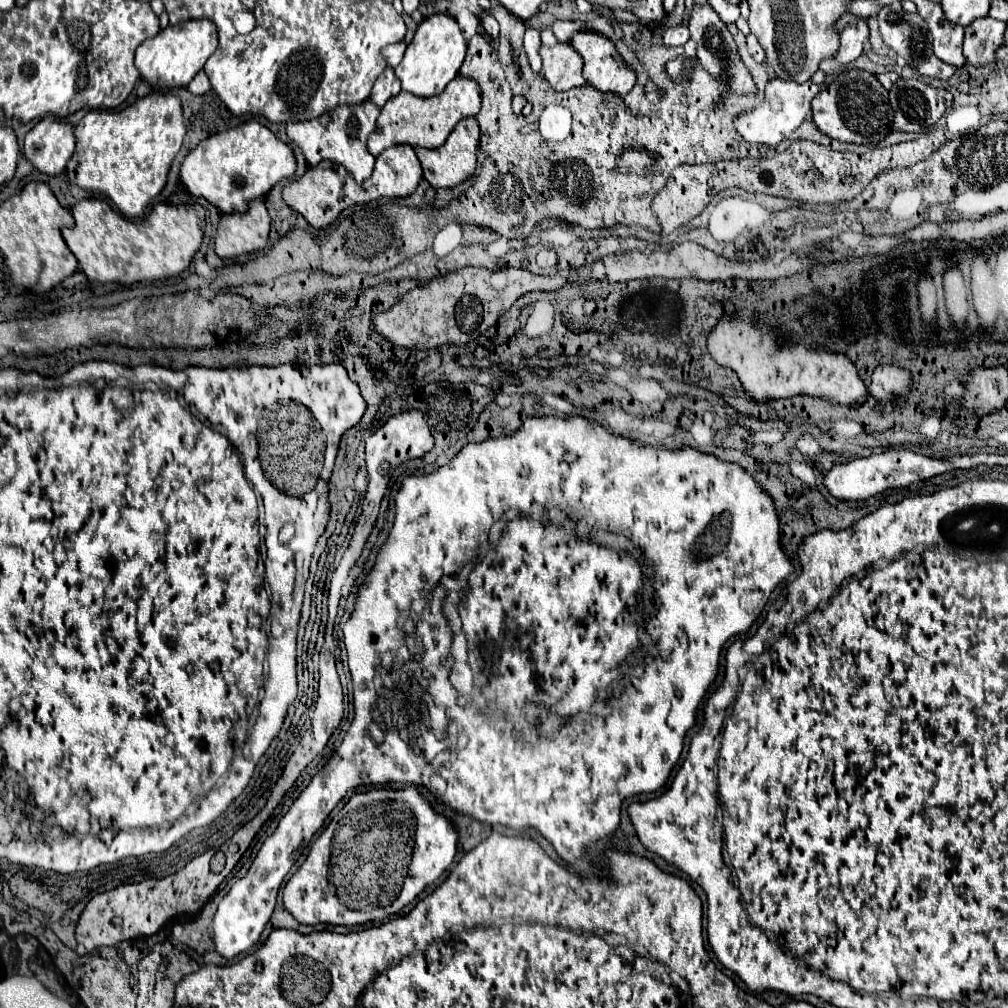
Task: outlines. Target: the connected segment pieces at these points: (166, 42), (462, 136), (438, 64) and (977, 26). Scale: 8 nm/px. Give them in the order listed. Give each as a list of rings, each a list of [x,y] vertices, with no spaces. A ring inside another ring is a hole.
[[[208,18],[186,20],[176,26],[160,30],[154,38],[148,38],[138,46],[134,64],[140,70],[140,76],[158,88],[182,88],[204,68],[210,54],[218,48],[216,24]]]
[[[464,118],[456,124],[456,128],[450,132],[446,142],[440,148],[420,148],[416,146],[416,156],[422,164],[424,178],[434,186],[434,188],[452,188],[466,178],[470,178],[476,170],[476,150],[478,150],[478,140],[480,140],[480,128],[476,118]]]
[[[438,12],[430,18],[424,18],[424,22],[418,26],[414,34],[414,40],[408,44],[402,62],[394,70],[402,82],[402,90],[414,96],[436,96],[448,86],[450,80],[458,76],[460,66],[464,62],[464,54],[466,54],[466,38],[458,22],[452,16]]]
[[[978,18],[964,28],[964,56],[972,64],[990,64],[1004,42],[1004,22],[994,18]]]

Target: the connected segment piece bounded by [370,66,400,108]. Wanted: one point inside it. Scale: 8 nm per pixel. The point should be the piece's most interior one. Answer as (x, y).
(387, 85)

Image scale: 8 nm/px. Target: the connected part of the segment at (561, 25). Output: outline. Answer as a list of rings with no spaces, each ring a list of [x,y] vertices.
[[[558,20],[558,22],[554,22],[554,26],[552,26],[558,42],[566,42],[566,40],[570,42],[570,38],[572,38],[576,32],[584,30],[584,28],[588,28],[588,24],[582,22],[582,20],[568,20],[568,22],[566,22],[566,20]]]

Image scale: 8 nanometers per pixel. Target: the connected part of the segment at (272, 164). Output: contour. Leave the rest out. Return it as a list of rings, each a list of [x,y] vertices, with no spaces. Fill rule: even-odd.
[[[248,120],[236,128],[218,132],[202,140],[182,162],[180,178],[188,192],[196,198],[206,198],[220,212],[246,212],[248,202],[264,198],[272,186],[296,172],[296,156],[292,148],[278,140],[258,120]]]

